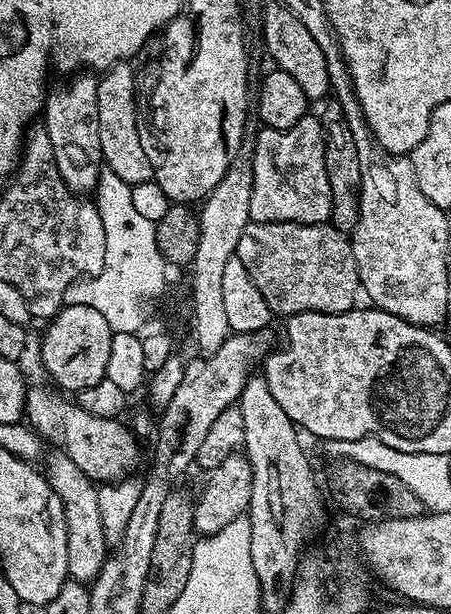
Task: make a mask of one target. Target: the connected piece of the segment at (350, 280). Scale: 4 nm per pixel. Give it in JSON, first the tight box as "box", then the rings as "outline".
{"box":[235,221,361,314],"outline":[[[250,221],[239,238],[235,256],[239,263],[243,263],[243,267],[247,267],[251,283],[259,287],[259,295],[263,295],[263,299],[274,314],[345,313],[358,304],[357,293],[359,297],[361,280],[353,254],[353,242],[331,223],[300,225],[290,221],[275,223]]]}

